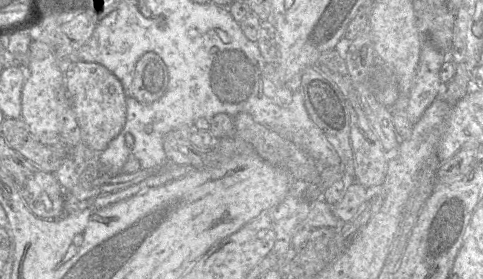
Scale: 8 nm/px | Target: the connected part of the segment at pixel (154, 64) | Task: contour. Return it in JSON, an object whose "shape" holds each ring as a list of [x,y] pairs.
{"shape":[[[154,52],[145,53],[136,63],[132,81],[132,97],[142,104],[158,101],[168,86],[168,70]]]}

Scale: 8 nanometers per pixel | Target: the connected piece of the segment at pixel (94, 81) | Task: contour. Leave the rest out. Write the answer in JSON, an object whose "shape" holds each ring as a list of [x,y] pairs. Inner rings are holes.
{"shape":[[[75,62],[65,72],[69,95],[83,141],[95,152],[104,151],[123,130],[127,117],[126,95],[119,79],[98,63]]]}

